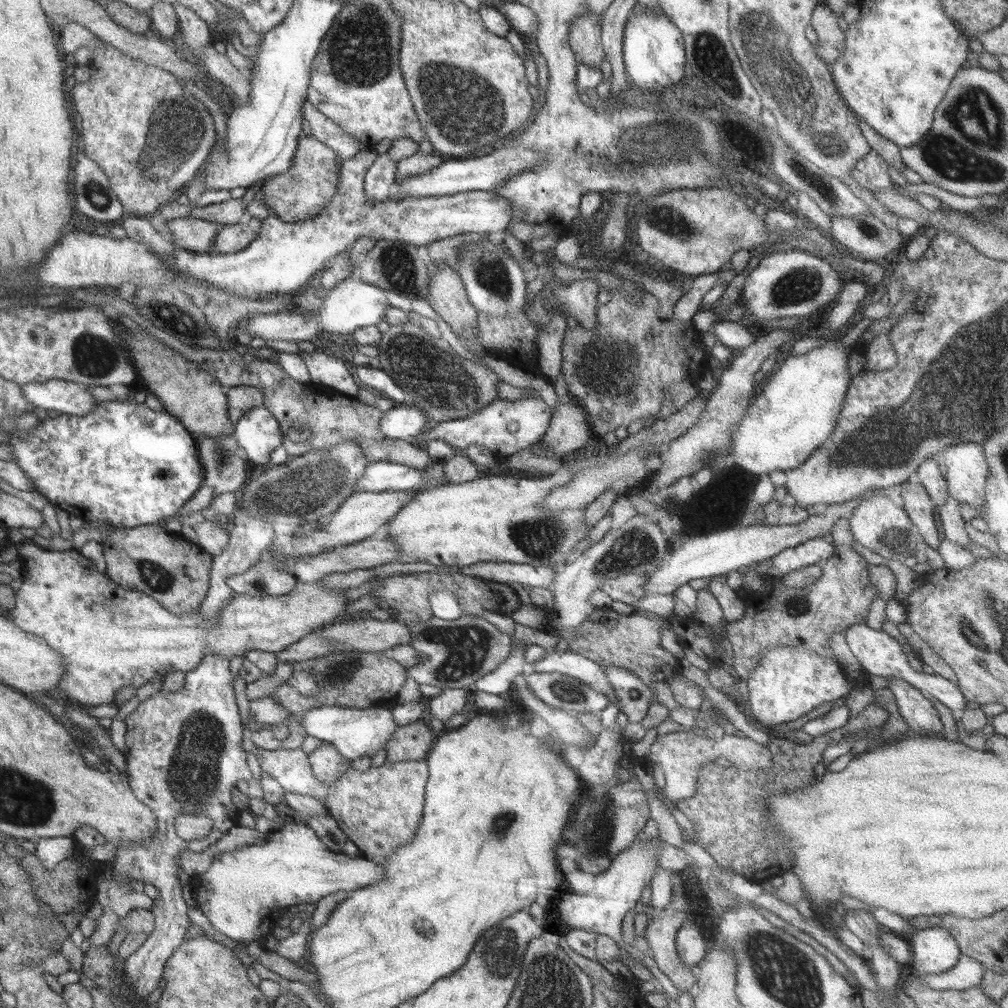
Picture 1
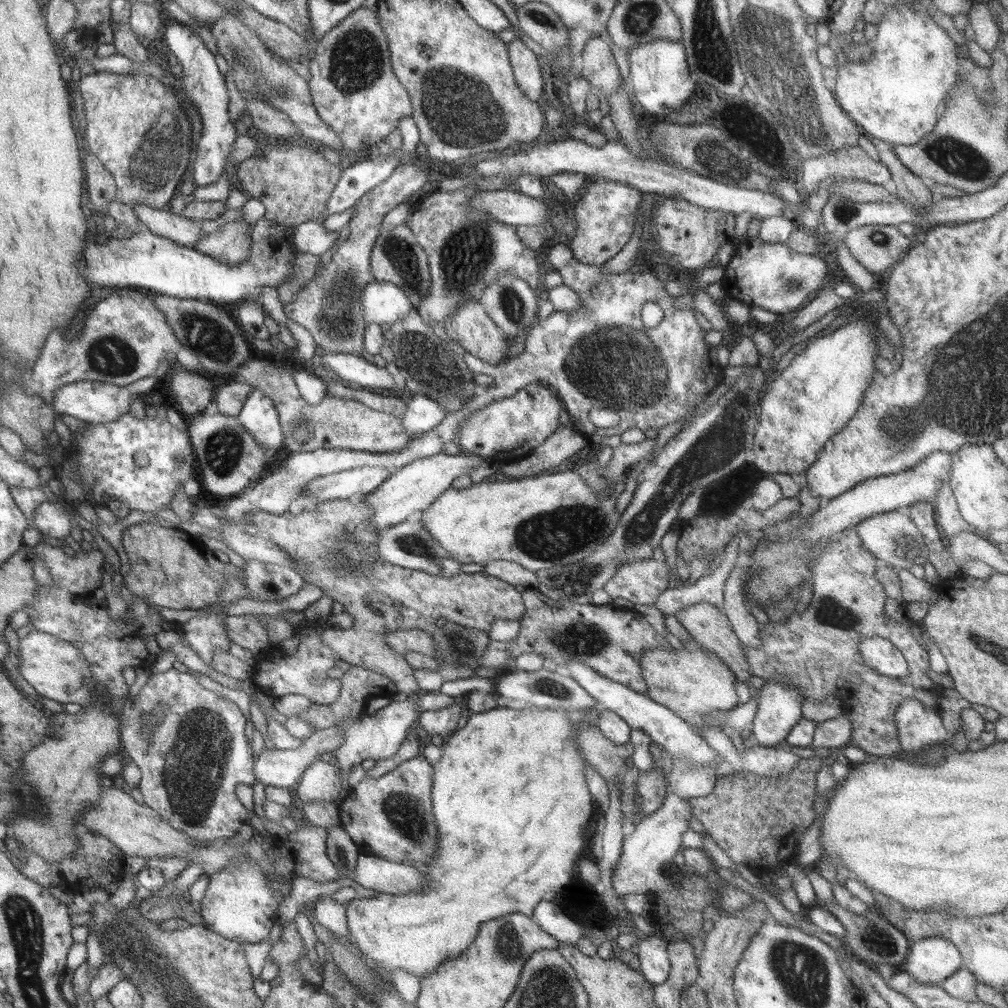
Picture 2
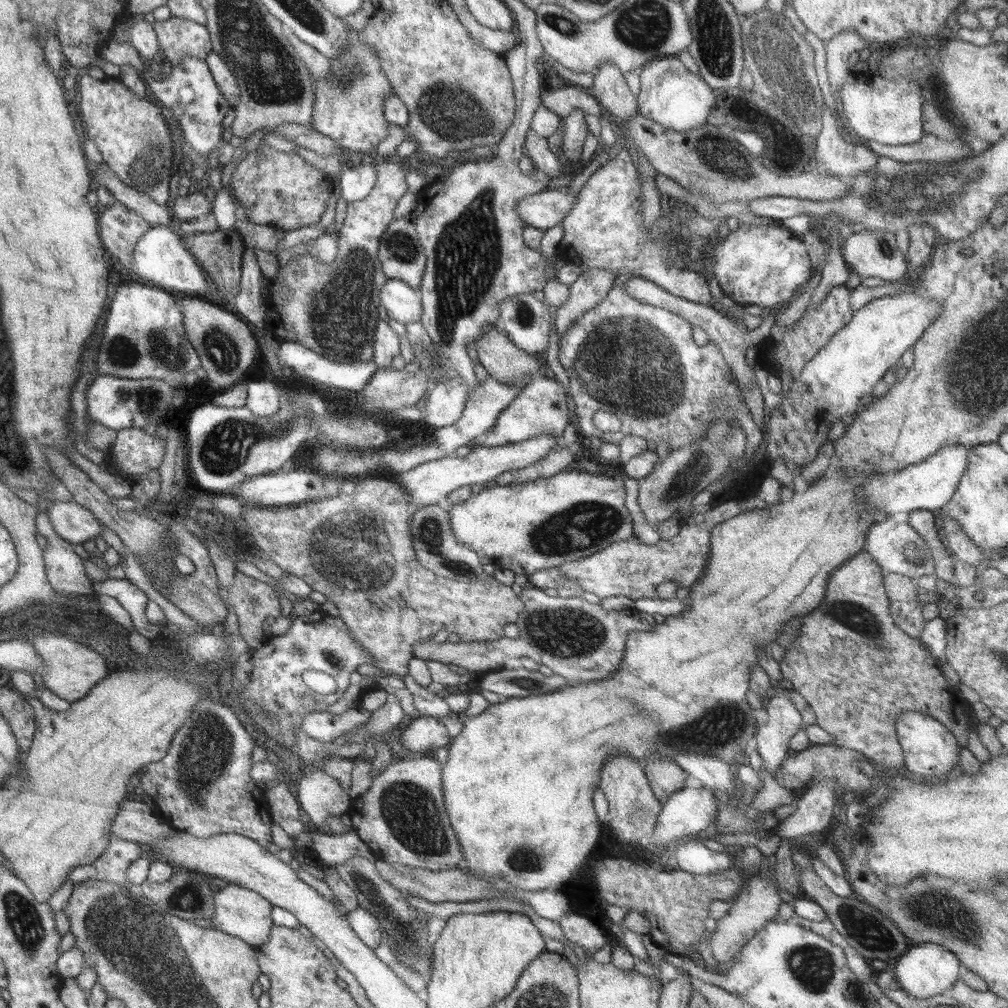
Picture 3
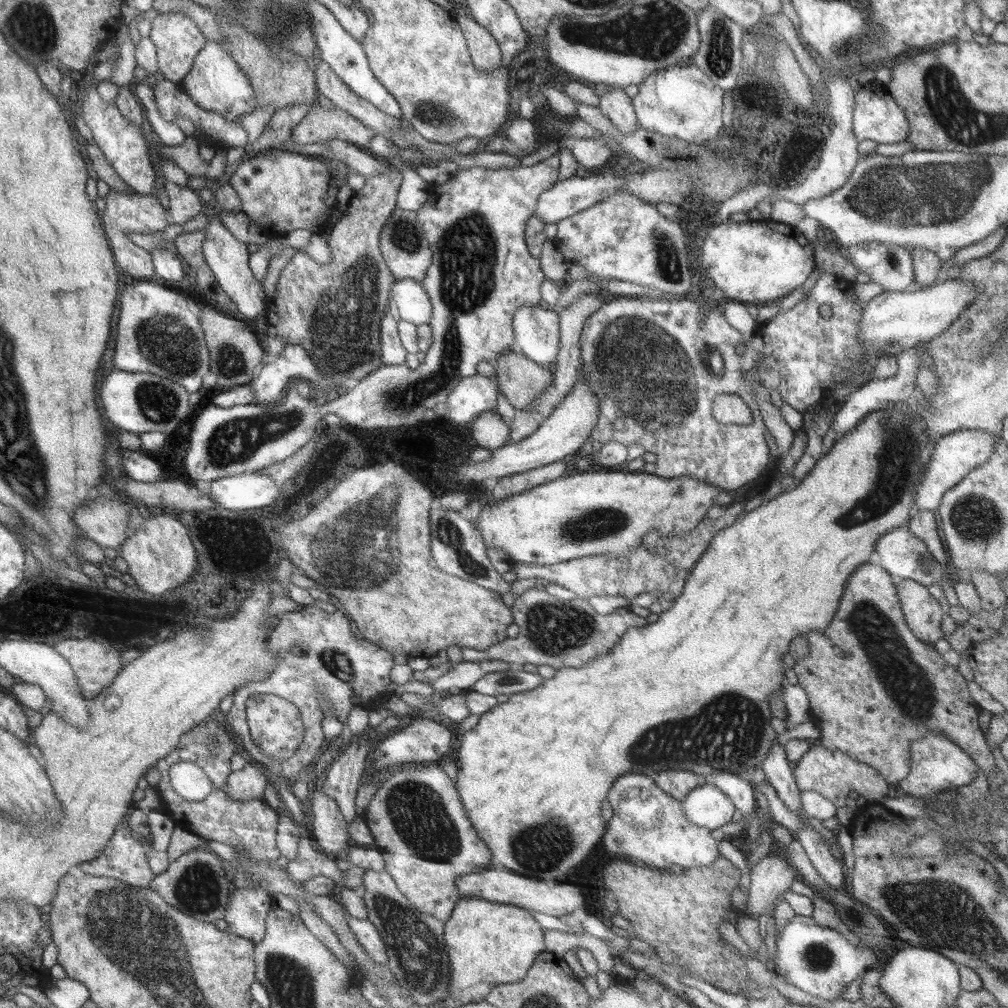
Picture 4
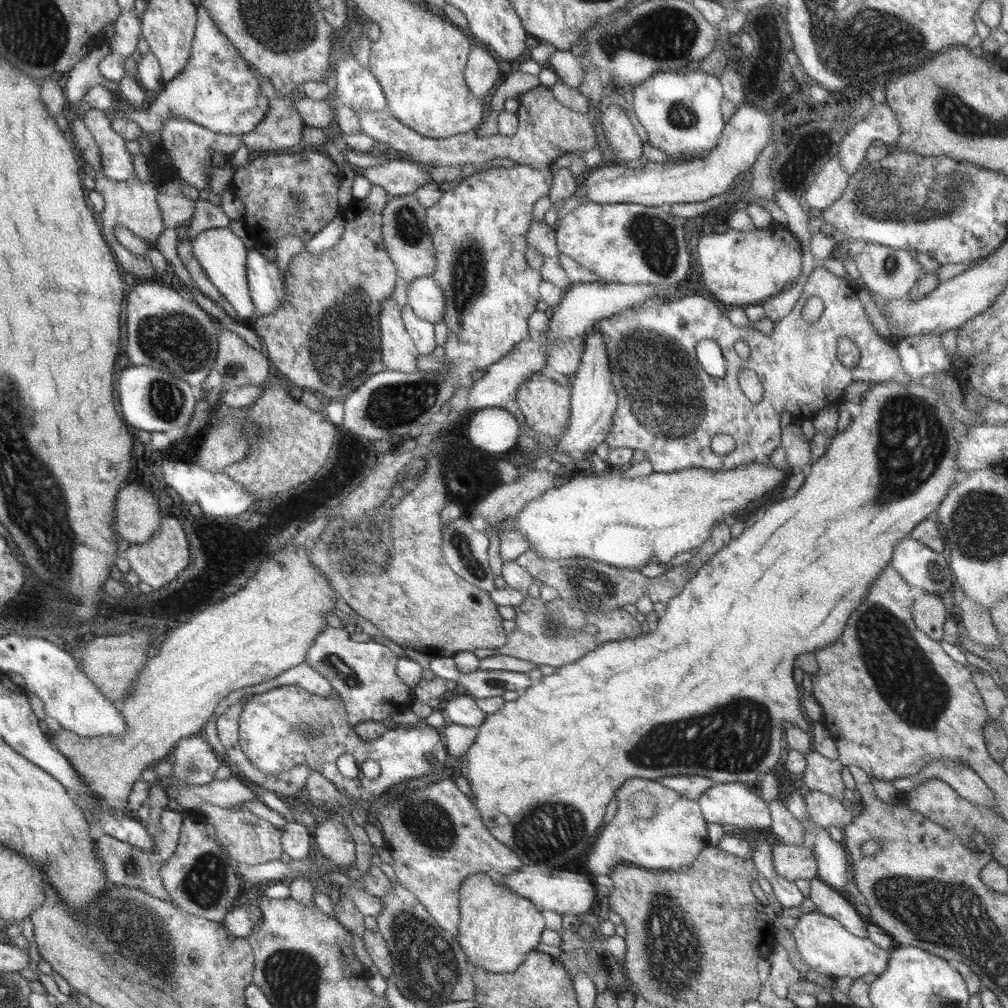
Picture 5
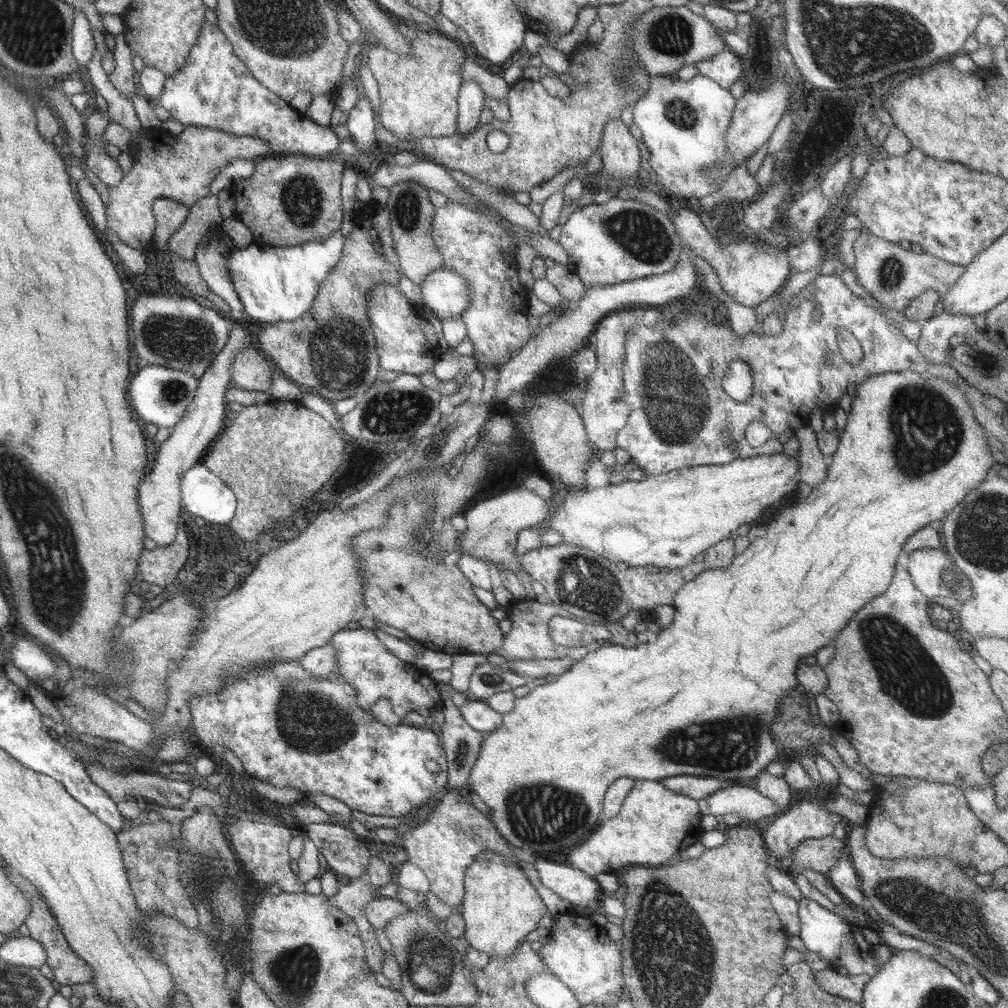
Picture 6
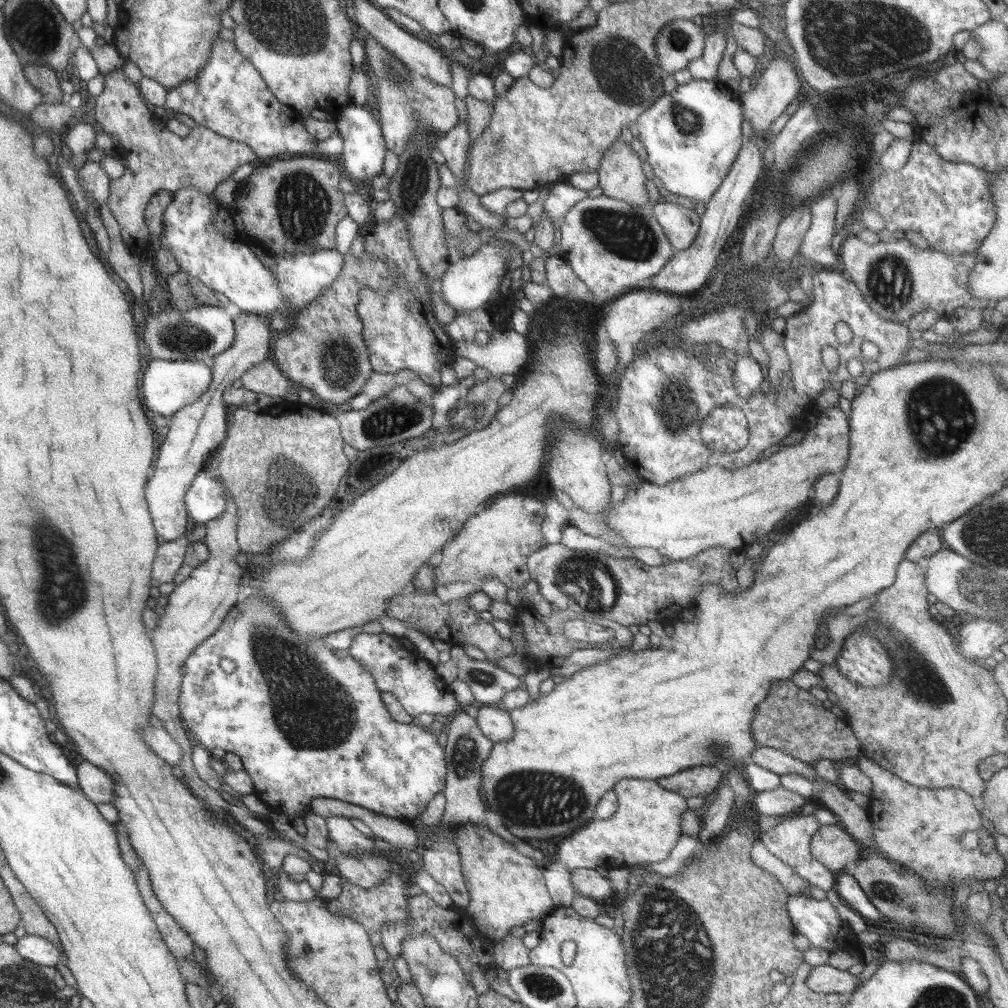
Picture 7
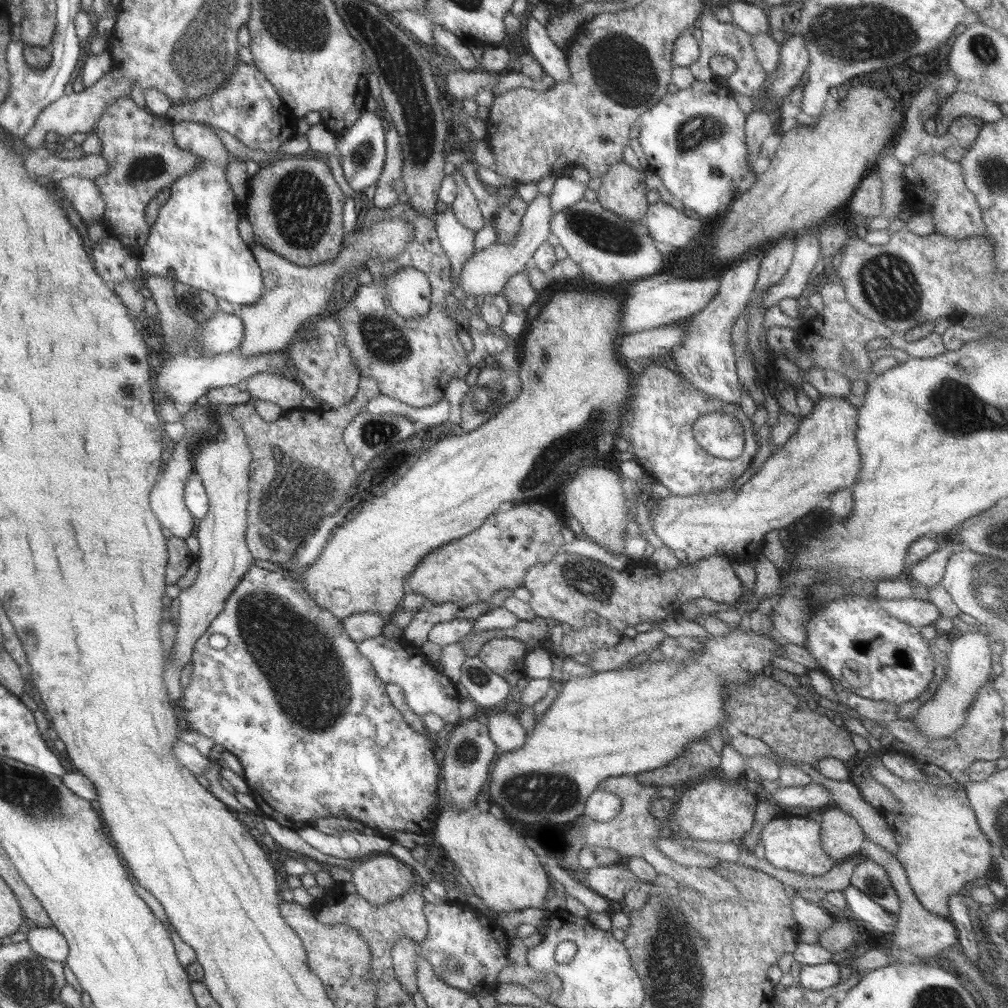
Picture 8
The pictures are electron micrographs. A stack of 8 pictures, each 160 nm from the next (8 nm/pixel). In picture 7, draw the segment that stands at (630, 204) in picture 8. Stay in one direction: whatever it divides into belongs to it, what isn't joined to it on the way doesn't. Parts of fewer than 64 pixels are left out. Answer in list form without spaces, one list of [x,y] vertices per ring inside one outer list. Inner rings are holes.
[[[621,137],[603,154],[597,173],[604,195],[633,206],[651,204],[644,184],[649,172],[636,151]]]

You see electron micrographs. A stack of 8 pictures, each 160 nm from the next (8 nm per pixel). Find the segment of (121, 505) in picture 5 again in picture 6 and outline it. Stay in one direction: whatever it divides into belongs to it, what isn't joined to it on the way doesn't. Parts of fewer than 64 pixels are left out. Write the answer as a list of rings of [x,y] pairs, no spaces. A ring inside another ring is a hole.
[[[236,322],[234,330],[230,332],[229,343],[225,346],[225,350],[214,360],[213,366],[199,378],[198,388],[191,403],[187,406],[185,415],[174,426],[171,436],[161,442],[162,446],[156,452],[155,465],[151,468],[150,474],[141,480],[138,487],[138,500],[145,521],[146,536],[152,538],[160,546],[172,544],[179,527],[178,520],[180,520],[183,507],[181,505],[183,474],[202,462],[202,458],[224,431],[227,418],[230,416],[225,390],[233,380],[233,361],[242,349],[256,345],[248,328]]]

